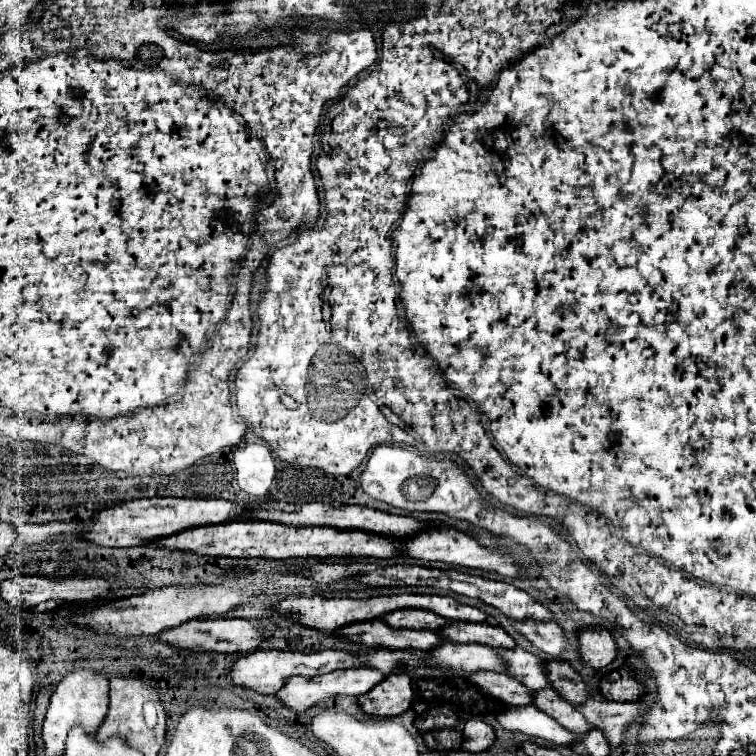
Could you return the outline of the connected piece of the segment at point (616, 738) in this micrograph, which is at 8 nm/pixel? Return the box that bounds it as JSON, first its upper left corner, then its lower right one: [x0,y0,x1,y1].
[577,699,641,747]

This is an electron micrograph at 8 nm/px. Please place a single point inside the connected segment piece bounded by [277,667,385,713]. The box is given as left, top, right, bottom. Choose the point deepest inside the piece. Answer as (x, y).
(299, 694)

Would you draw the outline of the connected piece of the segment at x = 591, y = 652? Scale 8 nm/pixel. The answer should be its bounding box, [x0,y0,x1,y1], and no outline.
[579,627,619,669]

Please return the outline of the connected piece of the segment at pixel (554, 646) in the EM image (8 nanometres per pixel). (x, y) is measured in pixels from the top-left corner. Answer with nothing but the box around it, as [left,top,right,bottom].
[515,621,567,659]

